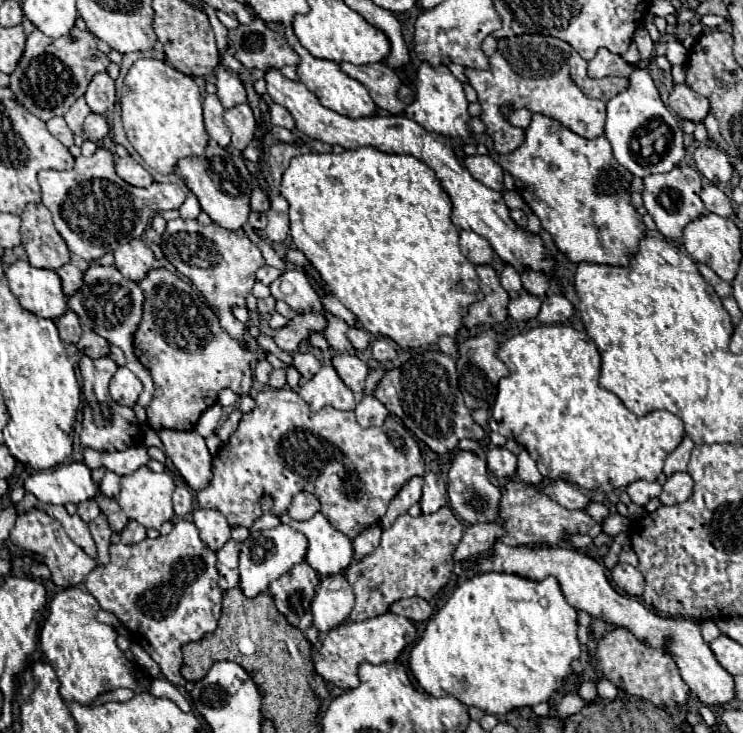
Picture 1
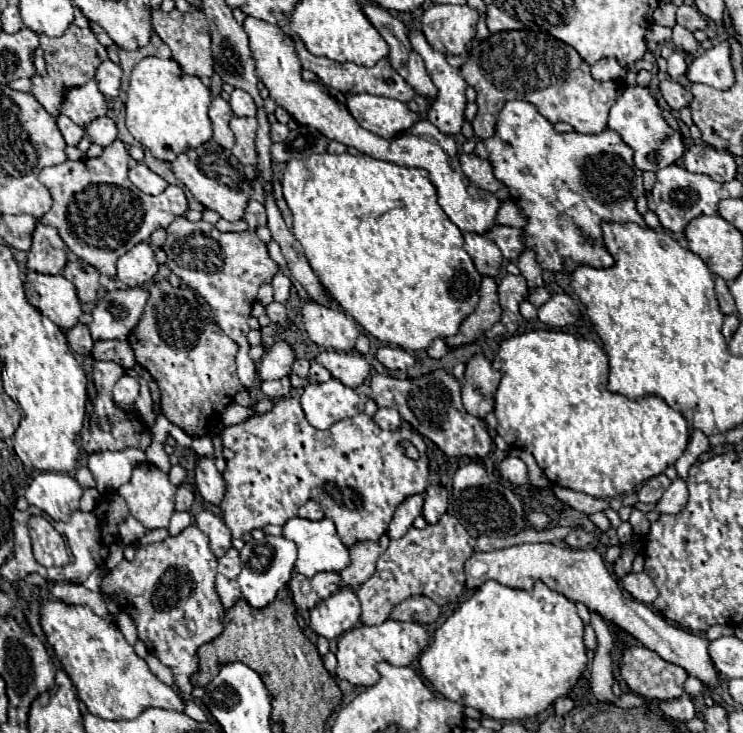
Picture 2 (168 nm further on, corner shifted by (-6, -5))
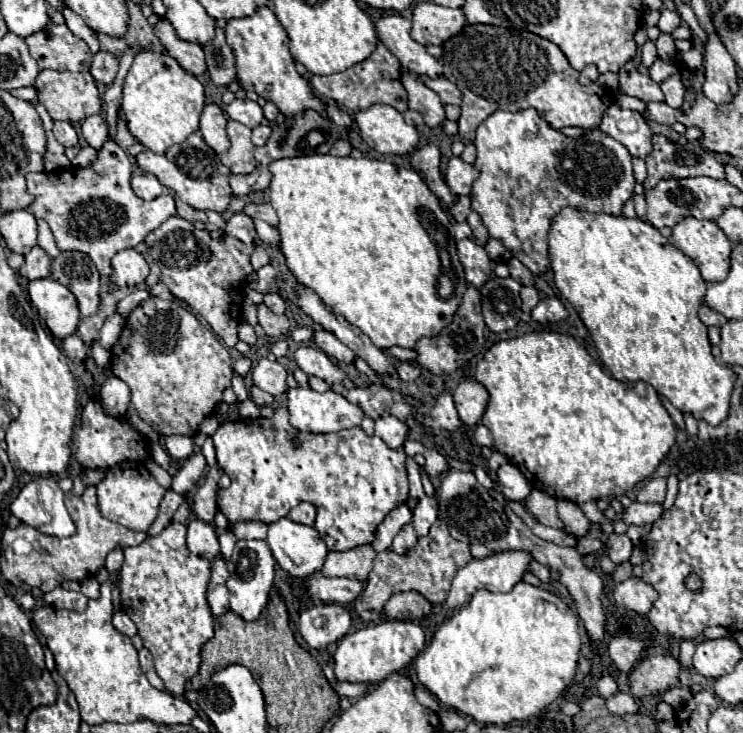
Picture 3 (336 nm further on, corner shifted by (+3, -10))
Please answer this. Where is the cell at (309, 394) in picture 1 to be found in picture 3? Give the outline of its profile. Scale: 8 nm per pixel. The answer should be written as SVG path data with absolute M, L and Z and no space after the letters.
M288 389L286 393L288 399L288 411L290 411L290 423L298 429L298 431L310 431L310 433L332 433L332 431L340 431L346 427L354 427L360 425L362 421L362 409L352 405L350 401L346 401L340 393L336 391L326 391L326 393L318 393L314 389Z

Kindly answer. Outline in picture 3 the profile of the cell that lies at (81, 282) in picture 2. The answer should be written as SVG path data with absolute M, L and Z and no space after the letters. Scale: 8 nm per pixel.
M76 251L60 253L52 263L52 279L66 285L74 293L84 317L98 311L100 275L86 255Z

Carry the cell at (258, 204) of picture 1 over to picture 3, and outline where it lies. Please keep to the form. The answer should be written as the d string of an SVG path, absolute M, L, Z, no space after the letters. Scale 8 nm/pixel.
M234 213L226 221L226 235L232 235L232 237L240 239L246 245L254 245L258 241L254 221L246 213Z

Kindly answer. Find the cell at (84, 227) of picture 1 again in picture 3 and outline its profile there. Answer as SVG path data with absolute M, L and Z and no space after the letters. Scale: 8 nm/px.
M106 141L98 151L96 161L86 169L56 169L42 173L28 173L28 191L36 197L28 211L36 219L44 219L60 251L86 253L102 277L110 275L110 259L122 249L136 247L168 217L176 215L172 195L160 195L152 201L144 201L134 195L130 187L132 163L128 155L114 143Z

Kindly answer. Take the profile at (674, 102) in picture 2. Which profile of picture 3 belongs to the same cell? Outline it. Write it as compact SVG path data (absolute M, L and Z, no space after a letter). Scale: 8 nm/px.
M634 60L628 61L622 69L620 69L620 89L618 93L626 93L632 97L638 97L644 103L650 101L664 101L664 93L660 89L658 83L654 83L648 75L642 75L638 71L638 67L634 65Z

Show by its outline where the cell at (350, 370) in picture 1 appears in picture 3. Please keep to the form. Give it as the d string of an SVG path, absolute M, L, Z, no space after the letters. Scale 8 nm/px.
M310 345L310 347L300 347L296 353L294 353L294 361L296 365L308 373L308 375L314 375L314 377L320 377L324 379L328 385L336 385L336 383L342 383L346 379L346 373L324 353L320 351L318 347Z

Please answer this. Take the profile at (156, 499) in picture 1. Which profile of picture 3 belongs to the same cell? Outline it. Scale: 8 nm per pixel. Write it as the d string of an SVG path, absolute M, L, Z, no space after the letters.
M124 461L106 471L106 477L96 487L98 489L98 505L106 519L116 521L132 531L148 531L148 527L156 521L160 501L166 493L162 485L148 473L142 461Z

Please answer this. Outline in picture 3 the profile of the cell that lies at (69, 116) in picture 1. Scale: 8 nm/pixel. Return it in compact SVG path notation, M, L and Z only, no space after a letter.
M42 71L36 77L36 91L38 91L38 99L44 103L46 111L50 113L50 117L56 121L70 121L70 123L80 123L90 115L98 115L102 111L102 99L100 93L96 89L96 83L92 79L92 75L86 73L68 73L68 71Z

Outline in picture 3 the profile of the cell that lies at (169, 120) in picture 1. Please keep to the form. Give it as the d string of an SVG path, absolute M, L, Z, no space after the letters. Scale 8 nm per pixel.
M140 51L134 57L134 63L124 79L122 113L132 137L136 137L148 151L162 155L168 147L182 143L188 135L196 133L202 109L202 83L188 75L176 59L154 51Z

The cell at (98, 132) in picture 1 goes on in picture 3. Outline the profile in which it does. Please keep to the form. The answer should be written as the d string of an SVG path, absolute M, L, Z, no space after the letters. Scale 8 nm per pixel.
M100 115L86 117L82 121L80 129L82 129L82 135L88 141L88 145L94 149L100 149L108 141L108 123Z

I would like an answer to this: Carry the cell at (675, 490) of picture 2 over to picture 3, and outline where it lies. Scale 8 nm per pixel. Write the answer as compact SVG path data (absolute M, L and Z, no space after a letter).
M634 501L628 509L624 509L622 521L626 525L646 525L646 523L654 523L656 519L660 519L662 513L664 513L662 503L638 503L638 501Z

